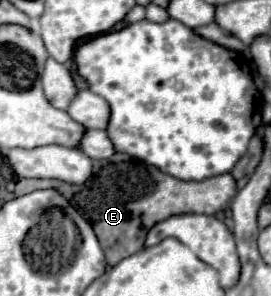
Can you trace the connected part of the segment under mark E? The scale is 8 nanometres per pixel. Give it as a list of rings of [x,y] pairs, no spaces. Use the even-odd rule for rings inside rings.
[[[114,153],[106,161],[96,161],[94,177],[82,187],[60,185],[60,181],[54,179],[18,179],[18,195],[48,187],[56,187],[92,223],[108,265],[116,265],[120,259],[140,251],[144,247],[146,233],[154,223],[182,213],[216,215],[218,211],[228,209],[238,191],[236,179],[230,173],[202,181],[182,181],[126,153]]]

